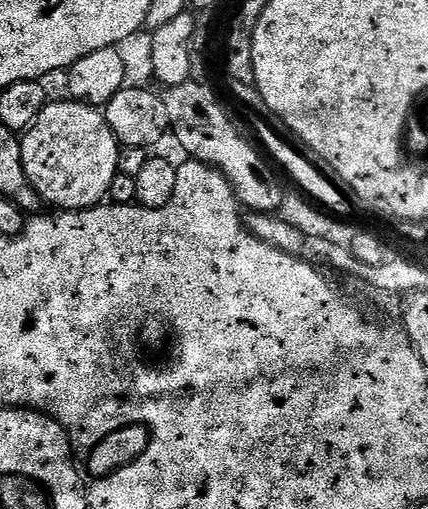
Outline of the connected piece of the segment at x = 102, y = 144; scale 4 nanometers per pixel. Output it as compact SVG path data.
M71 98L53 99L38 114L38 118L28 131L20 136L22 150L22 166L32 189L40 195L45 205L53 204L56 210L83 210L97 207L107 197L110 182L114 182L117 174L118 158L121 146L115 134L107 124L105 113L89 104L80 104Z

